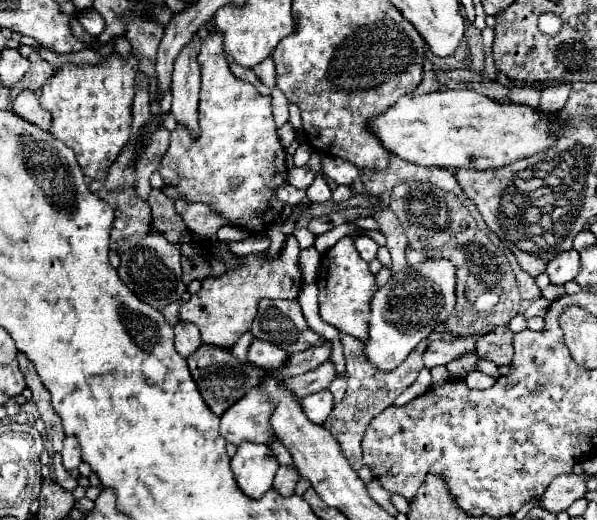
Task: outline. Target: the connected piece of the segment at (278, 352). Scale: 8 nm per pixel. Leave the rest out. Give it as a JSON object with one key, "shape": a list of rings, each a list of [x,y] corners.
{"shape":[[[252,340],[250,348],[248,348],[248,360],[260,368],[268,368],[268,370],[274,370],[274,368],[280,368],[286,360],[286,352],[282,348],[276,348],[274,344],[270,342],[264,342],[264,340]]]}

